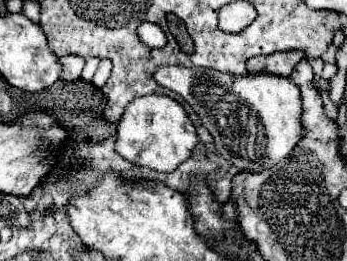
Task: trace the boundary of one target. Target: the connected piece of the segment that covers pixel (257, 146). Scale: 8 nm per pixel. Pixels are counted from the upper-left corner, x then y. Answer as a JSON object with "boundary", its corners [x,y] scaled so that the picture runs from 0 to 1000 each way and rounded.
{"boundary":[[[464,257],[447,310],[522,372],[579,448],[579,471],[620,525],[625,579],[689,655],[752,663],[827,609],[856,548],[873,533],[873,395],[862,333],[827,295],[798,287],[700,287],[666,295],[648,280],[608,280],[602,264]]]}

